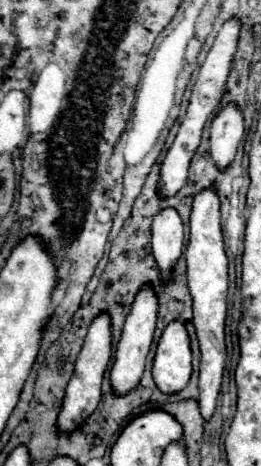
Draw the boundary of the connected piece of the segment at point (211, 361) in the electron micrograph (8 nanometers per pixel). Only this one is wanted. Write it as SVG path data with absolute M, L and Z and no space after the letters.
M204 189L194 197L190 215L190 239L186 247L188 265L188 289L192 295L194 327L200 343L200 413L208 421L216 409L224 363L226 363L226 343L224 343L224 321L228 311L228 259L224 253L224 239L220 227L220 201L214 189Z

